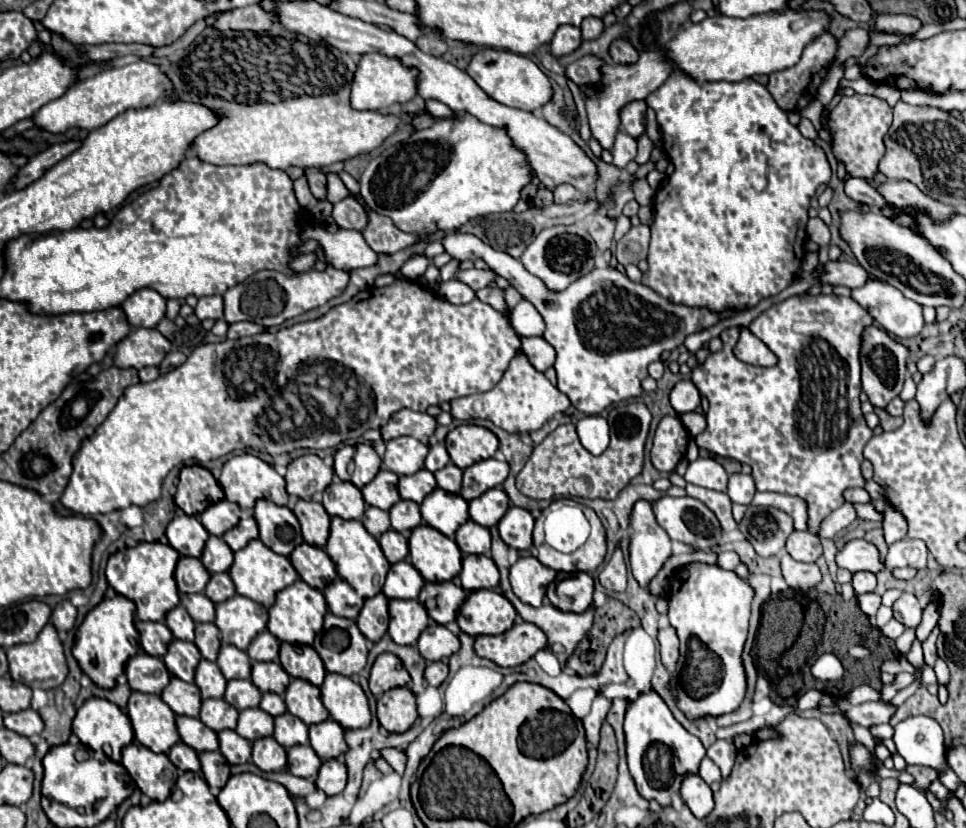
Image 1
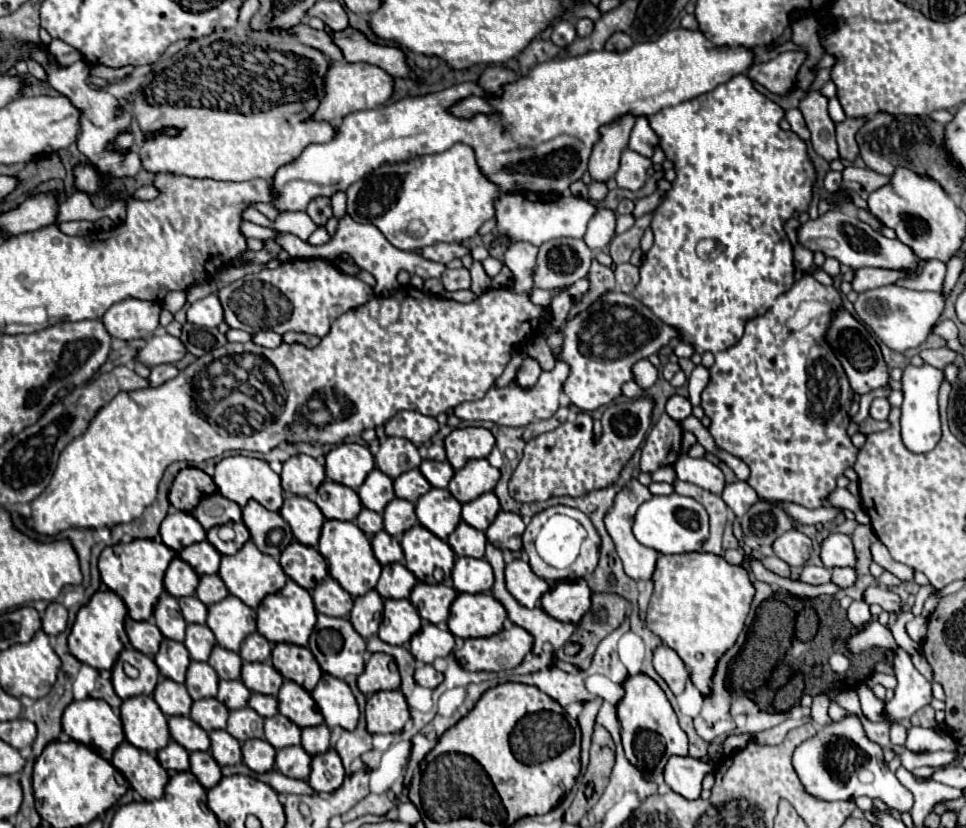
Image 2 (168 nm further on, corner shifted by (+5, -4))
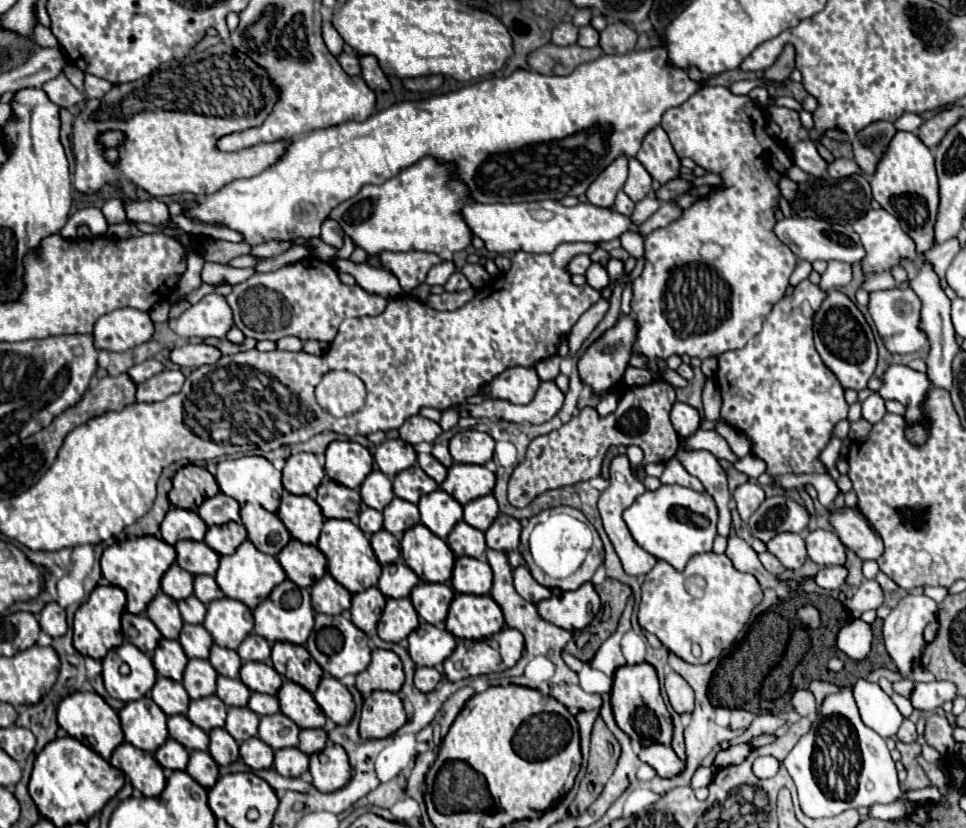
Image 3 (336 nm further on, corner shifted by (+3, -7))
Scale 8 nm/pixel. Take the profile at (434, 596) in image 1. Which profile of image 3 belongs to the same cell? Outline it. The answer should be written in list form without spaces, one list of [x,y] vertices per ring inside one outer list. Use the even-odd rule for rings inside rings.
[[[418,583],[410,593],[410,601],[416,607],[416,613],[432,625],[444,623],[452,599],[454,591],[444,583]]]

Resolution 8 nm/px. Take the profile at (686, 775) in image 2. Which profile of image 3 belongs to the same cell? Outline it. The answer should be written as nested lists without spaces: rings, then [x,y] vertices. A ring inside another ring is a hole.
[[[650,743],[642,747],[638,757],[650,767],[654,767],[660,777],[672,777],[676,775],[676,771],[680,771],[680,767],[684,767],[684,763],[676,757],[672,747],[662,745],[662,743]]]

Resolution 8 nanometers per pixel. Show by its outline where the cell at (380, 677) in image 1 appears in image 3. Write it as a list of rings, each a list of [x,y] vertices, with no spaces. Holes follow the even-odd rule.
[[[374,649],[370,665],[356,675],[356,689],[368,697],[372,691],[400,691],[404,683],[402,661],[394,651]]]

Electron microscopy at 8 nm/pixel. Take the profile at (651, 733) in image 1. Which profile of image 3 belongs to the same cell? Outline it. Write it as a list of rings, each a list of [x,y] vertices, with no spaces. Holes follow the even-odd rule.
[[[644,661],[644,663],[636,663],[636,665],[622,665],[616,669],[612,691],[610,691],[610,705],[612,705],[612,713],[614,713],[618,727],[628,737],[638,741],[640,745],[644,745],[644,743],[670,745],[672,719],[664,705],[664,699],[660,695],[656,669],[650,663]]]

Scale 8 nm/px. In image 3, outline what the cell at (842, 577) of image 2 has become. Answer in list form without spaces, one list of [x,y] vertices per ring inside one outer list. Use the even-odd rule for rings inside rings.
[[[824,567],[814,575],[814,583],[822,589],[840,589],[846,581],[846,573],[844,567]]]

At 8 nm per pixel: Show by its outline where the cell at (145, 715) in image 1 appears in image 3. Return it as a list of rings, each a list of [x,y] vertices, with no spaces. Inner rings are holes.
[[[150,697],[126,703],[120,711],[120,721],[126,741],[142,751],[154,753],[168,739],[166,715]]]

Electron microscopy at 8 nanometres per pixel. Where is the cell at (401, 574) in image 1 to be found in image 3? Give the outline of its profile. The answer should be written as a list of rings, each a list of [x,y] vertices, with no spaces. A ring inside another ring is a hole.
[[[396,561],[396,563],[382,567],[378,587],[386,597],[400,599],[400,597],[408,597],[410,591],[418,585],[418,581],[420,579],[416,577],[416,573],[406,563]]]

